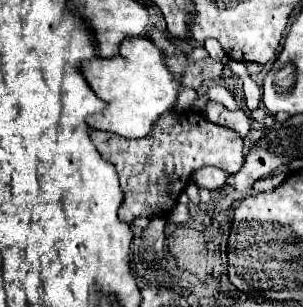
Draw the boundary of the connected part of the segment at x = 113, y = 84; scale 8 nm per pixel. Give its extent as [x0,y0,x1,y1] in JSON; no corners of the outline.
[81,37,183,139]

